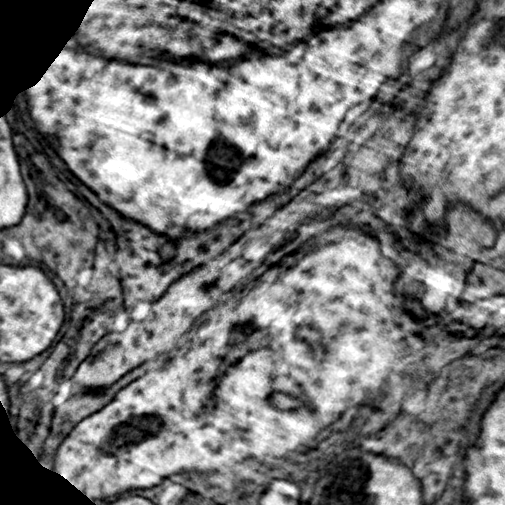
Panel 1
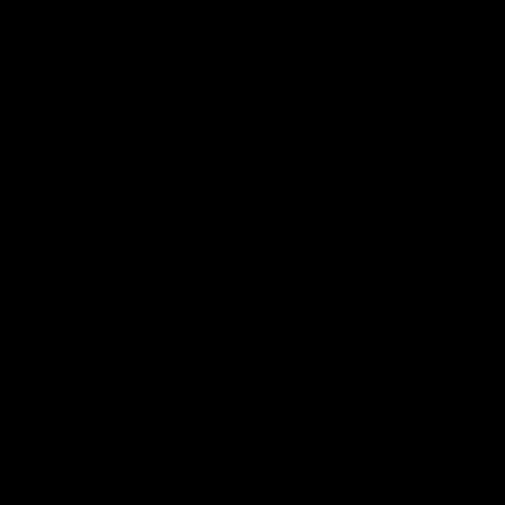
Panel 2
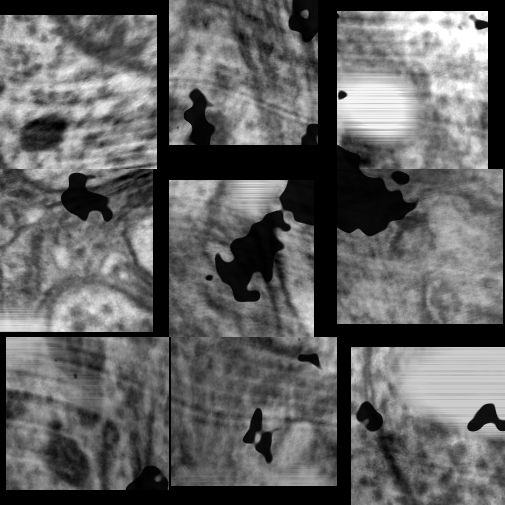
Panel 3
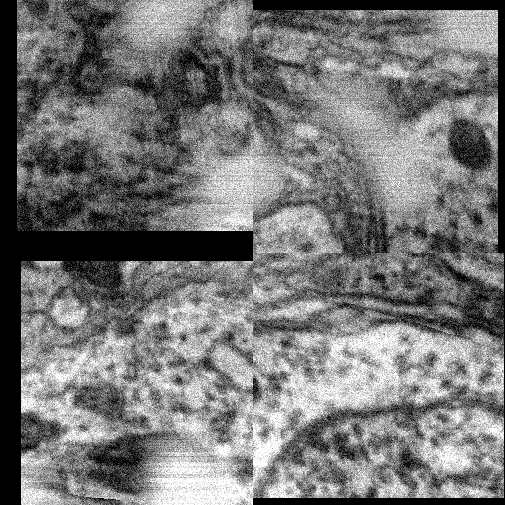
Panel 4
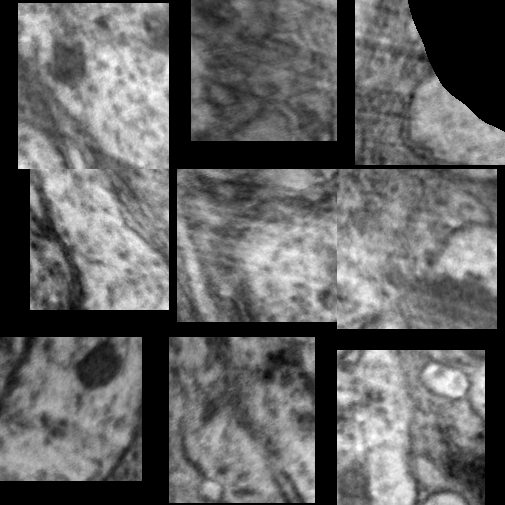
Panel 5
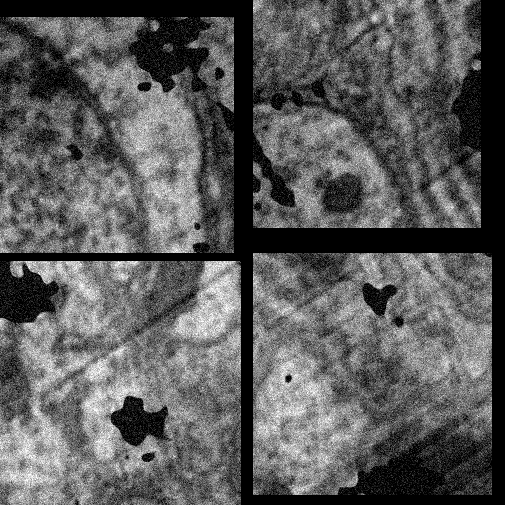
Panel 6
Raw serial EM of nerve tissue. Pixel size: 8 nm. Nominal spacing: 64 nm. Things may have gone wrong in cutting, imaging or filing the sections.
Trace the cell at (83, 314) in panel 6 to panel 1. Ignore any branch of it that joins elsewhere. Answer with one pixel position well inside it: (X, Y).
(153, 425)

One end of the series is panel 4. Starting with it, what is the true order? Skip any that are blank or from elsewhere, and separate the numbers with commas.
4, 3, 6, 5, 1

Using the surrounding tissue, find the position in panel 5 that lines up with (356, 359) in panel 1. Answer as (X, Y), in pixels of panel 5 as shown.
(344, 269)

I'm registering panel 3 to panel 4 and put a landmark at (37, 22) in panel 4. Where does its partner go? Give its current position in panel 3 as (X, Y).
(235, 420)

